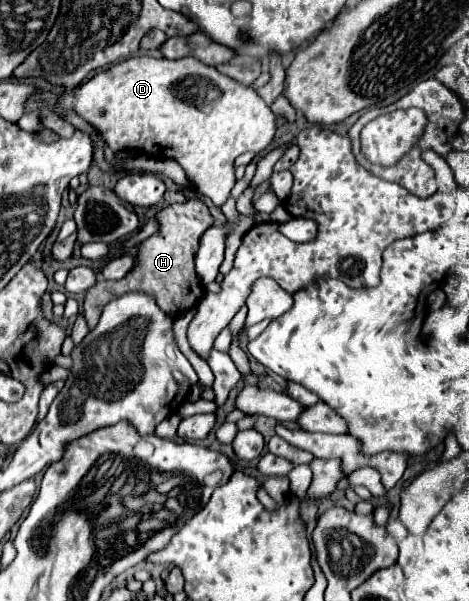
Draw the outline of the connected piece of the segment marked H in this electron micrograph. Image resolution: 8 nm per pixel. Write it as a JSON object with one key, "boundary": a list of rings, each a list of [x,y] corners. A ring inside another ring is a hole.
{"boundary":[[[188,199],[184,203],[168,205],[162,211],[158,211],[156,221],[158,221],[160,229],[152,237],[142,241],[138,255],[136,255],[136,265],[132,267],[132,271],[128,271],[128,275],[118,281],[96,283],[86,293],[84,319],[90,329],[94,329],[98,325],[100,313],[106,303],[128,291],[148,291],[148,295],[156,295],[160,309],[172,319],[194,309],[200,303],[200,299],[204,297],[204,287],[194,269],[194,255],[198,251],[198,241],[200,241],[202,233],[206,229],[210,229],[214,223],[214,217],[210,215],[208,207],[198,199]]]}

